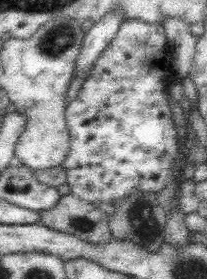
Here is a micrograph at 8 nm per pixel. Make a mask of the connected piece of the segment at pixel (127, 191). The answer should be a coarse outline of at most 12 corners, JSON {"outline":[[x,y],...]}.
{"outline":[[122,22],[65,109],[95,207],[174,184],[163,24]]}

